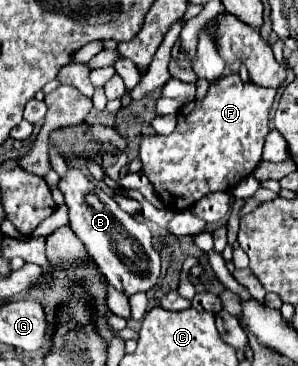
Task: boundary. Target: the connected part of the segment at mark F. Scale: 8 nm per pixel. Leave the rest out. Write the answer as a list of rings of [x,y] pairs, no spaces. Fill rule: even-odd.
[[[237,73],[225,75],[209,85],[203,99],[183,105],[177,113],[177,127],[171,135],[149,135],[139,143],[141,173],[151,181],[157,197],[167,211],[179,213],[191,209],[199,199],[215,191],[231,191],[241,179],[249,177],[261,161],[265,137],[269,133],[269,111],[275,99],[275,89],[263,89],[251,81],[241,81]]]

